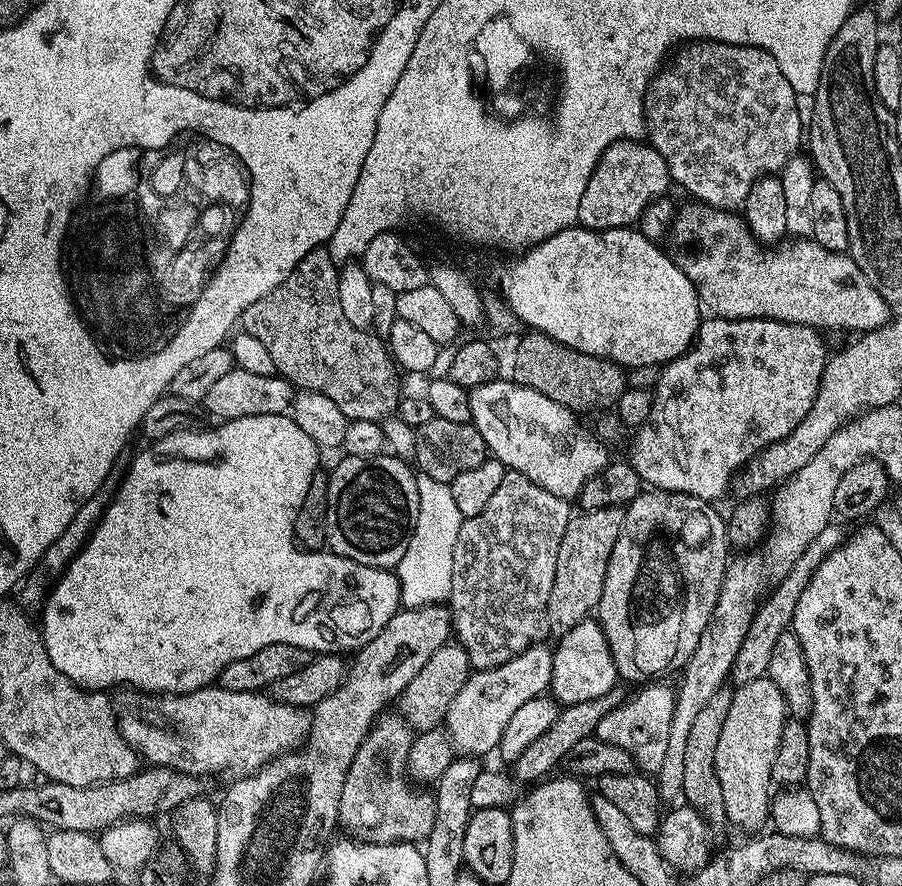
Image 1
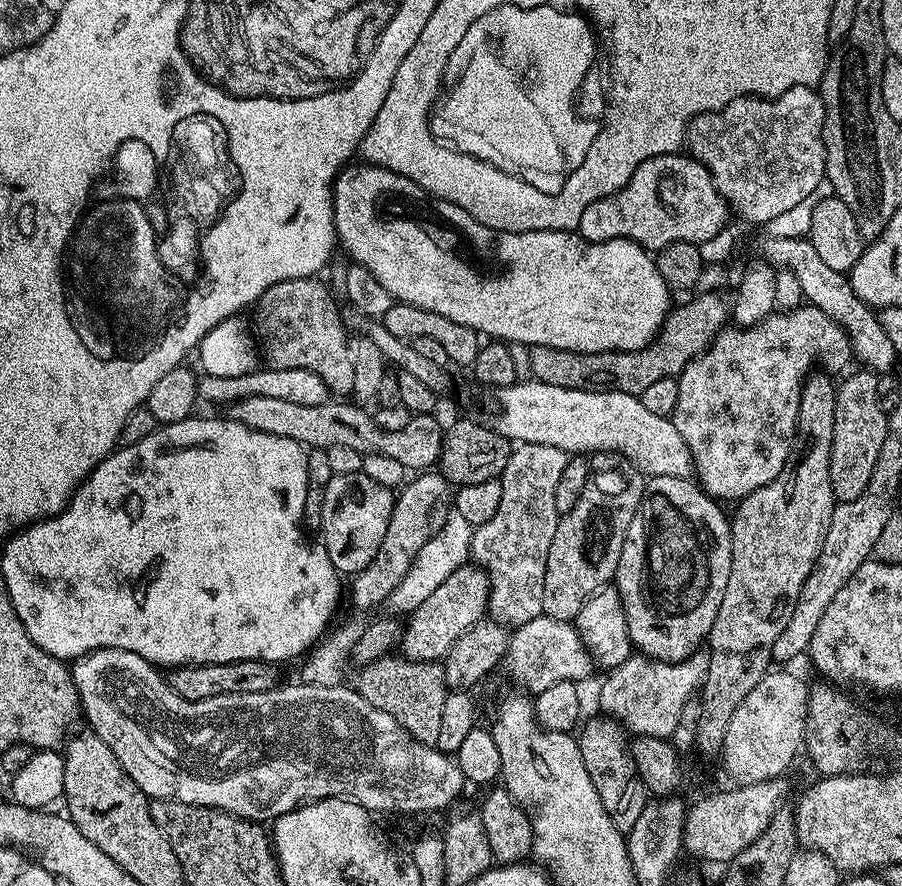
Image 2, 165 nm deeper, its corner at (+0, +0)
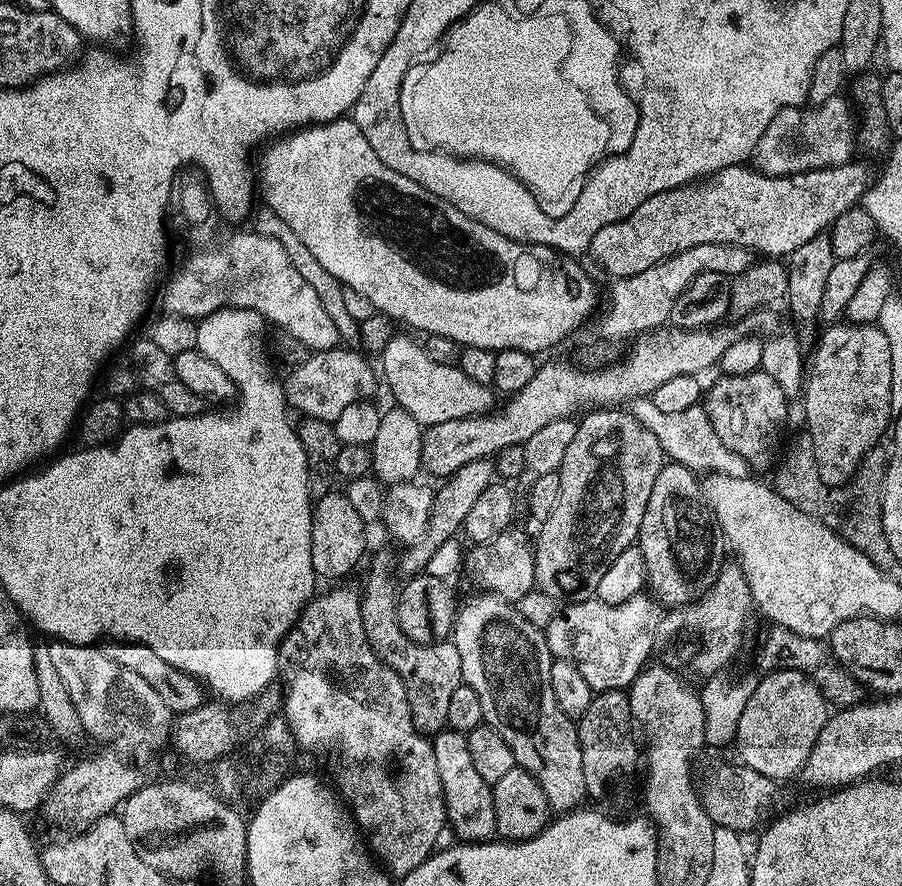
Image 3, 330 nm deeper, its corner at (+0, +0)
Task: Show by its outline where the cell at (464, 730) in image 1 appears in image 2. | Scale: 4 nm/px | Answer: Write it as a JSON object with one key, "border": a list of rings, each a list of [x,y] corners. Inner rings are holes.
{"border":[[[542,615],[519,625],[511,633],[506,653],[506,668],[507,664],[509,674],[521,684],[517,685],[535,694],[554,686],[554,682],[581,682],[580,680],[586,679],[592,668],[594,669],[594,657],[582,642],[580,633],[569,621]]]}

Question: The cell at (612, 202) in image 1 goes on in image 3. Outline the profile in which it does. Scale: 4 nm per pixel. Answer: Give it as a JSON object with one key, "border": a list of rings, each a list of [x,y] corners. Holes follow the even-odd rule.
{"border":[[[856,163],[810,170],[793,176],[767,176],[764,172],[757,172],[755,167],[744,164],[723,168],[695,184],[683,184],[669,192],[654,194],[624,220],[602,226],[598,234],[594,234],[590,257],[602,271],[609,272],[612,278],[642,274],[642,270],[650,270],[650,266],[682,250],[690,250],[690,246],[702,246],[703,243],[737,244],[753,254],[764,252],[760,254],[768,258],[786,258],[798,250],[798,246],[810,242],[810,238],[831,229],[840,215],[859,205],[860,199],[870,187],[870,179],[867,166]]]}

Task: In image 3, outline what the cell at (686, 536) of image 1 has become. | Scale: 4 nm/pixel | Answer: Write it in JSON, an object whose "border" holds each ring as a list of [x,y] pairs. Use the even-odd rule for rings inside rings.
{"border":[[[665,463],[658,478],[654,478],[654,490],[650,490],[650,502],[646,502],[646,514],[642,514],[642,526],[638,537],[642,558],[646,558],[647,587],[661,605],[674,609],[691,604],[699,601],[712,587],[725,559],[725,549],[716,545],[716,536],[718,540],[712,510],[704,498],[704,490],[697,473],[681,464]]]}

